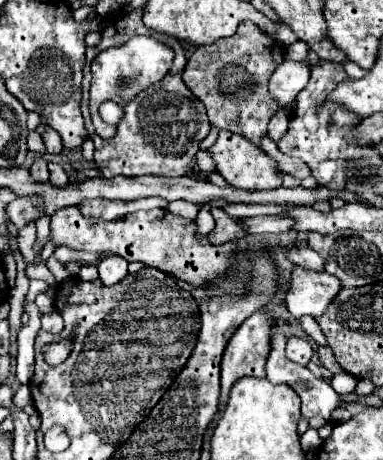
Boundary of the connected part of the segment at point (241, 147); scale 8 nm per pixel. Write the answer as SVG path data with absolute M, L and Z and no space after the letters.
M220 129L216 143L208 149L208 153L212 155L212 159L216 163L216 171L232 187L248 189L250 191L250 189L276 189L276 187L282 185L278 169L276 169L276 163L262 149L256 149L256 145L252 145L250 141L244 141L236 133Z

